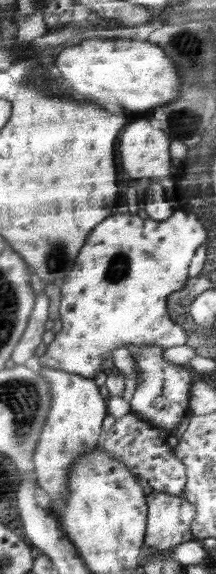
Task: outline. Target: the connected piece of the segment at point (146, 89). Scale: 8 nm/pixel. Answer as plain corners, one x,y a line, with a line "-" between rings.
94,38
81,44
66,44
58,59
58,68
64,81
74,85
80,95
90,99
110,99
116,97
118,103
132,111
146,111
154,105
164,105
174,101
182,90
174,62
161,46
149,41
125,38

